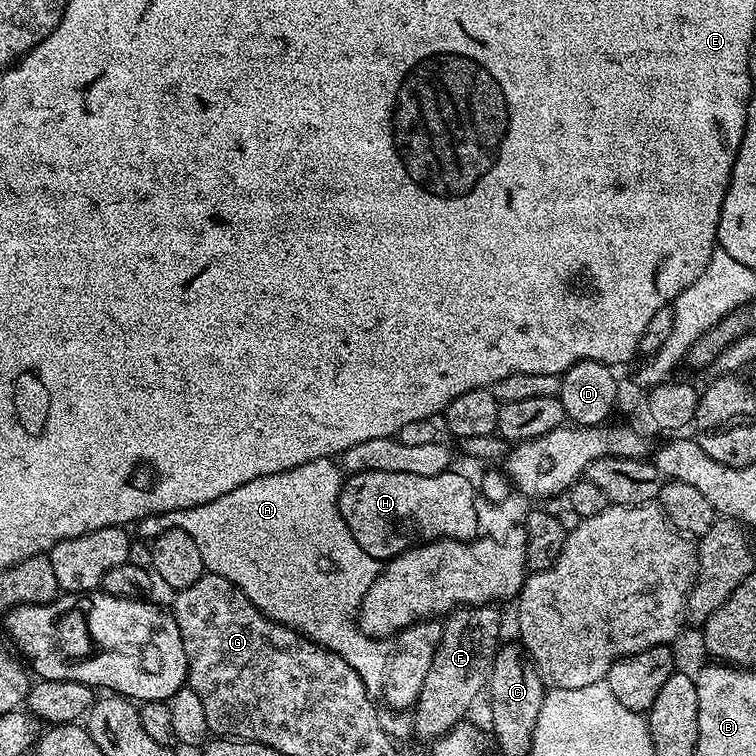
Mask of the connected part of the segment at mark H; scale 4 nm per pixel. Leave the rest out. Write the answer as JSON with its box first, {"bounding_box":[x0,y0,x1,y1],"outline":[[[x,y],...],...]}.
{"bounding_box":[340,470,479,562],"outline":[[[449,470],[442,474],[386,474],[385,472],[357,472],[345,479],[340,487],[340,513],[354,534],[354,542],[374,559],[387,562],[406,550],[433,540],[471,540],[479,533],[478,510],[475,498],[477,485],[471,484],[462,473]]]}

